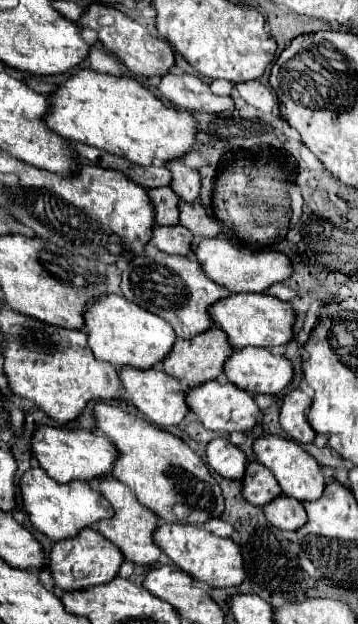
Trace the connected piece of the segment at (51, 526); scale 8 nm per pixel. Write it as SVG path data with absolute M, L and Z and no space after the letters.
M32 467L20 477L20 495L24 511L30 517L30 523L40 533L48 535L52 541L74 537L80 529L94 525L100 519L112 517L110 503L90 483L56 483L52 477L48 477L48 473L42 467Z

